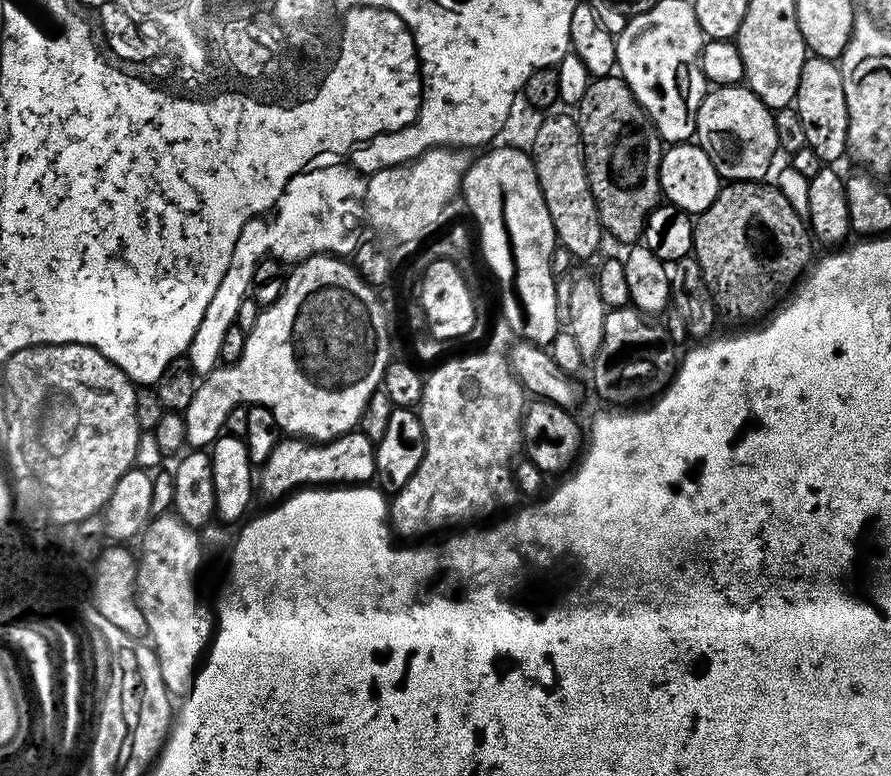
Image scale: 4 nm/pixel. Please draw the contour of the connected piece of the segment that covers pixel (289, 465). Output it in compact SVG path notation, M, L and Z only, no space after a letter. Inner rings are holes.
M359 430L327 442L284 438L272 448L259 472L261 490L276 502L305 486L360 486L371 481L376 474L376 450Z

